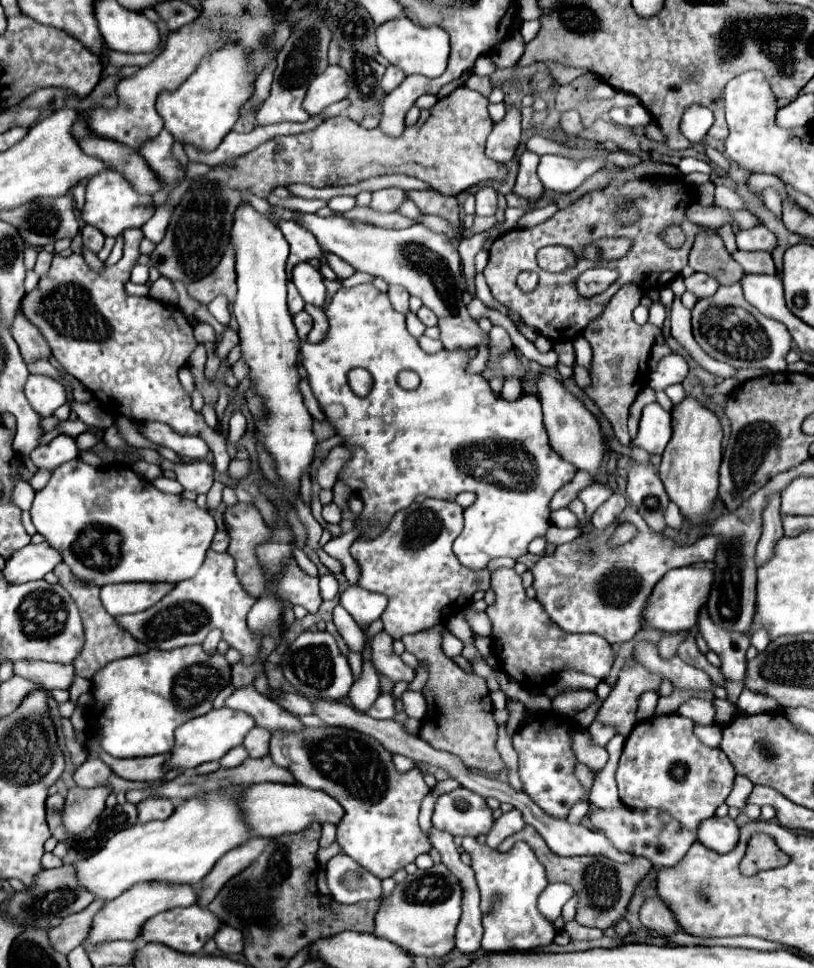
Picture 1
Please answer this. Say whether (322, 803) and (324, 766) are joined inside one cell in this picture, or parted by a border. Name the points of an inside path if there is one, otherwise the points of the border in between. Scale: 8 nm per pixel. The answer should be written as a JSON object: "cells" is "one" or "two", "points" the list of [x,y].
{"cells":"two","points":[[296,782],[311,789],[325,791],[325,793],[331,795],[333,799],[336,799],[343,806],[343,820],[336,826]]}

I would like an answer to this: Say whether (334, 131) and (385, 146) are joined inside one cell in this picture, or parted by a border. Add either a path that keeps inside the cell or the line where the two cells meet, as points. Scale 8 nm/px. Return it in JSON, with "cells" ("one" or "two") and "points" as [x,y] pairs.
{"cells":"one","points":[[359,141]]}

